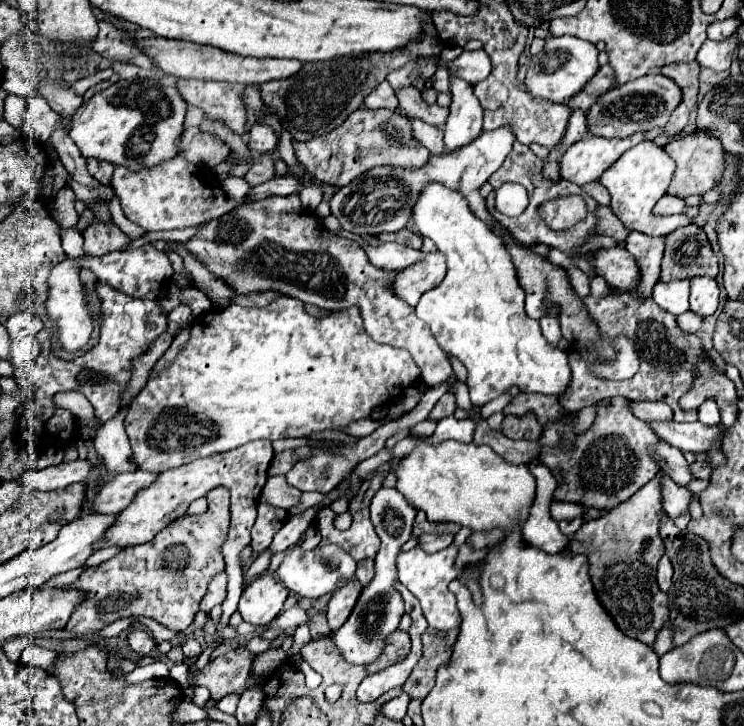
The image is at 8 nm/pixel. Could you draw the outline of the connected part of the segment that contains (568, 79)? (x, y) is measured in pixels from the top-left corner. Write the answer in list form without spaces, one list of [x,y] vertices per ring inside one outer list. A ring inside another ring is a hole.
[[[570,35],[550,37],[546,39],[544,51],[530,59],[530,67],[524,83],[532,95],[544,97],[554,103],[564,103],[574,93],[578,93],[592,79],[596,71],[598,71],[598,49],[594,43]]]

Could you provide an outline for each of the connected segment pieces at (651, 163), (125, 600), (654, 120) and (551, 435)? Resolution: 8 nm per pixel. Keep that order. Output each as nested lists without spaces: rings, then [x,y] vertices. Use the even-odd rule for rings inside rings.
[[[642,141],[636,147],[628,149],[610,169],[606,169],[600,175],[600,183],[610,193],[610,209],[624,223],[626,229],[638,231],[638,233],[644,233],[650,237],[662,237],[682,225],[691,223],[685,214],[666,217],[652,215],[652,207],[666,193],[666,189],[672,181],[674,169],[676,169],[676,163],[670,159],[668,153],[664,153],[662,147],[656,147],[652,141]]]
[[[218,487],[216,491],[212,489],[206,499],[206,513],[172,521],[152,541],[122,549],[98,567],[88,567],[76,583],[64,585],[62,589],[78,589],[84,593],[84,603],[74,609],[66,631],[86,635],[122,617],[154,619],[172,631],[188,629],[210,579],[224,571],[220,547],[230,525],[230,493]]]
[[[644,75],[632,83],[616,85],[600,99],[596,99],[596,103],[588,109],[588,131],[590,135],[624,139],[638,131],[646,133],[652,127],[664,127],[670,113],[678,107],[680,97],[680,87],[662,75]]]
[[[624,397],[600,401],[596,421],[584,435],[574,435],[572,427],[564,425],[562,421],[552,423],[544,429],[544,435],[540,439],[544,451],[540,459],[550,469],[550,473],[558,473],[560,469],[560,481],[556,485],[552,501],[570,501],[586,507],[614,509],[658,473],[658,463],[650,459],[646,447],[658,443],[660,439],[654,435],[646,421],[640,421],[632,415],[626,403],[628,401],[624,401]],[[560,441],[572,447],[558,447]]]

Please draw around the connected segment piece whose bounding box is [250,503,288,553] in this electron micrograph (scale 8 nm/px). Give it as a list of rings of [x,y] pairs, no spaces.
[[[258,503],[258,517],[252,527],[252,541],[250,541],[250,547],[254,553],[262,553],[268,549],[268,545],[272,543],[272,537],[276,535],[276,531],[280,531],[286,517],[288,513],[284,509],[272,507],[268,503]]]

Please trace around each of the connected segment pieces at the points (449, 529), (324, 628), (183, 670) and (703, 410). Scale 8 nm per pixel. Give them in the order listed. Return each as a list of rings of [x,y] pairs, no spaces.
[[[418,511],[414,529],[412,529],[414,537],[420,537],[424,533],[458,533],[458,531],[460,531],[460,525],[456,525],[456,523],[430,523],[426,519],[424,511]]]
[[[310,609],[308,613],[312,617],[312,621],[308,623],[310,633],[312,633],[312,639],[320,639],[320,637],[330,635],[330,629],[328,629],[328,623],[326,623],[326,615],[322,615],[322,613],[314,611],[314,609]]]
[[[178,663],[174,667],[170,667],[170,679],[178,681],[182,689],[188,687],[188,665],[186,663]]]
[[[708,399],[700,409],[698,409],[698,421],[704,425],[718,425],[720,423],[720,413],[714,403],[714,399]]]

